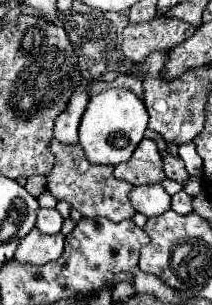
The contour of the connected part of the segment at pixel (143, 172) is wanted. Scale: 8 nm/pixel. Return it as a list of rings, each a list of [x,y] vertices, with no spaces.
[[[141,139],[139,147],[133,151],[131,159],[115,165],[113,175],[131,185],[161,183],[165,179],[165,173],[163,173],[163,159],[157,153],[155,141]]]

